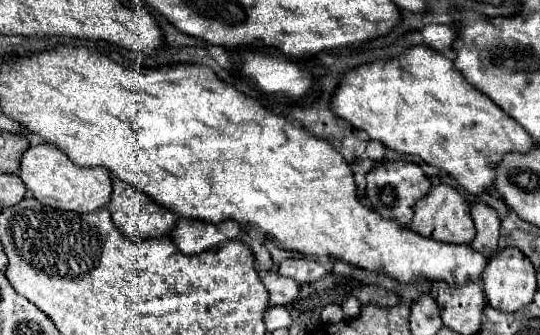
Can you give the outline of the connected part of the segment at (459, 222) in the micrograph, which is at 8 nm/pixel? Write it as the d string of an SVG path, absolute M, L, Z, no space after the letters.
M452 185L432 187L430 193L416 203L414 211L416 213L414 213L414 219L410 223L410 229L414 233L424 235L424 237L446 241L446 243L472 243L472 239L476 235L476 227L474 227L474 221L470 215L470 203Z

